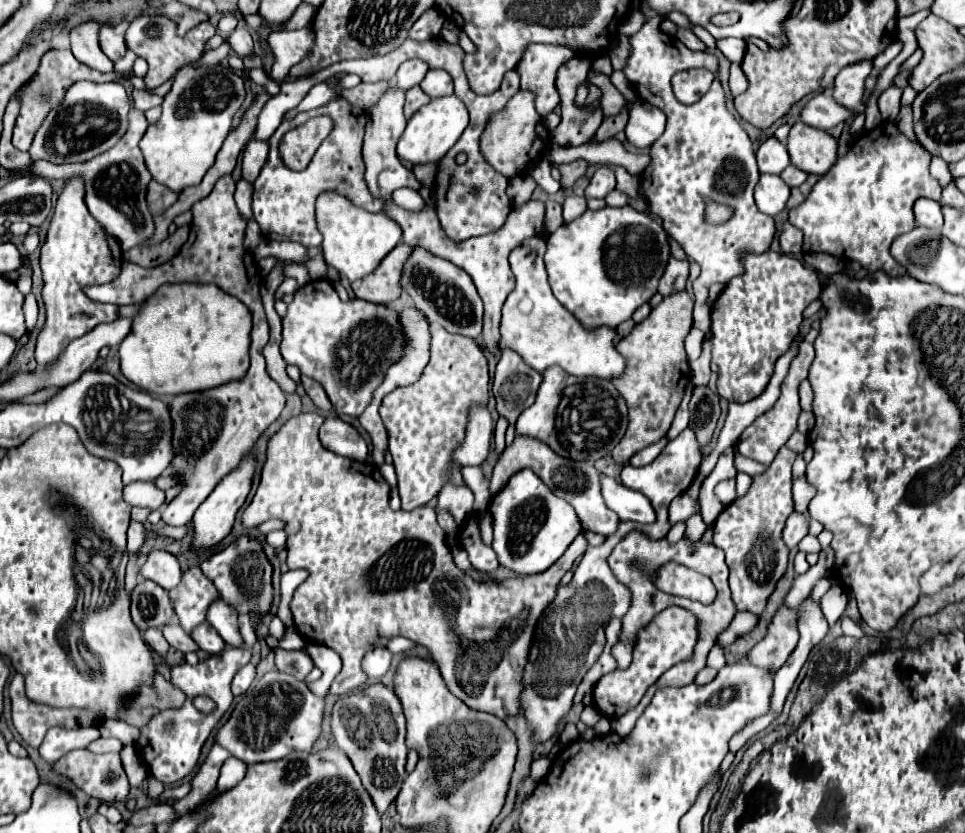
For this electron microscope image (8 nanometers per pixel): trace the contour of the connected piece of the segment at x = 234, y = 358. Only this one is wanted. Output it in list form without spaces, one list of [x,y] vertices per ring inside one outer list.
[[[162,284],[154,296],[146,298],[144,304],[140,306],[138,314],[134,316],[132,320],[132,330],[130,334],[120,342],[120,350],[118,350],[118,356],[120,356],[120,370],[122,374],[136,386],[140,386],[142,390],[150,392],[150,394],[158,394],[158,396],[176,396],[176,394],[184,394],[184,392],[202,392],[202,390],[210,390],[210,388],[216,388],[216,386],[222,386],[222,384],[228,384],[228,382],[236,382],[236,380],[242,380],[248,372],[248,366],[250,366],[250,358],[248,358],[248,348],[250,348],[250,330],[252,330],[252,316],[248,312],[248,308],[228,296],[224,290],[220,290],[218,286],[214,284]]]

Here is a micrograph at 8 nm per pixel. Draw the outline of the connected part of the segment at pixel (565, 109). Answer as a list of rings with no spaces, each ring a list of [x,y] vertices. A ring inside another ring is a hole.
[[[594,102],[596,112],[588,114],[584,110],[576,110],[576,106],[562,106],[562,120],[550,132],[550,140],[560,146],[580,146],[590,142],[594,132],[602,122],[600,102]]]

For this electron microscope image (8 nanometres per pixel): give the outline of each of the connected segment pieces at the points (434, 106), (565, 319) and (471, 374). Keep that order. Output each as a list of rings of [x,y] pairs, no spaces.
[[[454,94],[444,96],[444,98],[434,98],[434,100],[430,100],[428,106],[420,108],[408,120],[406,130],[402,132],[402,136],[398,140],[398,156],[410,164],[438,162],[456,144],[456,140],[462,136],[466,126],[468,126],[468,110]]]
[[[542,236],[526,240],[510,254],[510,266],[516,274],[516,288],[502,308],[500,350],[514,350],[530,368],[544,372],[548,366],[560,366],[572,376],[596,376],[612,380],[624,372],[624,358],[614,348],[616,332],[610,328],[584,330],[580,322],[554,298],[544,268],[546,242]]]
[[[430,326],[430,362],[426,364],[422,376],[412,386],[396,388],[388,396],[384,396],[380,406],[380,418],[390,436],[390,454],[394,458],[394,468],[398,476],[398,490],[402,498],[402,510],[414,510],[418,506],[428,504],[432,498],[440,494],[444,484],[462,486],[460,468],[456,468],[452,460],[452,452],[464,442],[466,424],[470,416],[470,406],[488,404],[488,364],[480,346],[472,338],[464,338],[458,334],[450,334],[440,326]]]

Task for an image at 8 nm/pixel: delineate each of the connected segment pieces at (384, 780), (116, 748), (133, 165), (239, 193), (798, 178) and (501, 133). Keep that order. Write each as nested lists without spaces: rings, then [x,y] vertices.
[[[376,682],[366,690],[336,700],[330,712],[330,728],[336,744],[346,752],[354,770],[362,778],[364,788],[370,792],[376,810],[382,814],[400,792],[400,784],[406,776],[406,720],[402,704],[394,690]]]
[[[98,738],[92,744],[88,744],[88,750],[94,754],[104,754],[104,752],[120,752],[122,744],[116,738]]]
[[[130,110],[128,114],[128,130],[126,134],[114,144],[112,150],[102,152],[102,156],[96,156],[84,164],[48,164],[44,160],[32,162],[30,166],[22,170],[10,170],[10,176],[20,176],[20,174],[36,174],[44,178],[70,178],[72,174],[80,174],[86,184],[86,206],[94,220],[106,230],[108,236],[116,238],[122,246],[124,252],[128,252],[134,246],[140,246],[142,242],[150,240],[154,236],[154,220],[152,214],[146,208],[146,196],[144,190],[148,182],[152,180],[142,152],[138,148],[138,140],[144,136],[148,128],[148,120],[144,112],[140,110]]]
[[[240,180],[236,184],[236,204],[238,204],[238,210],[250,220],[252,218],[252,184],[248,184],[246,180]]]
[[[788,166],[788,168],[780,174],[780,178],[782,178],[790,188],[794,188],[794,186],[800,186],[800,184],[808,178],[808,174],[802,172],[802,170],[798,170],[798,168],[794,168],[794,166]]]
[[[520,90],[516,96],[508,100],[504,110],[496,112],[496,116],[488,120],[488,126],[480,138],[480,152],[484,160],[488,160],[488,164],[494,166],[496,172],[514,178],[544,152],[546,144],[548,144],[548,128],[544,126],[544,120],[536,116],[534,98],[530,96],[530,92]]]

